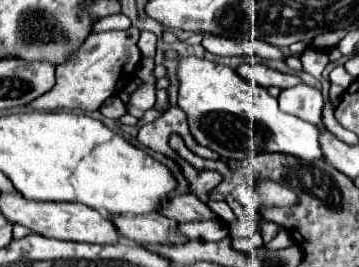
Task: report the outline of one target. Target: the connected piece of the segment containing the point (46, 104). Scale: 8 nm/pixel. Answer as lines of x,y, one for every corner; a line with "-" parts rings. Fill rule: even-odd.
129,27
125,31
105,31
105,33
91,33
83,41
83,45
57,67
55,71
55,87
43,93
39,99
33,99
27,107
35,111
85,111
91,113
103,105
105,99
123,89
127,83
127,75
135,73
135,67
141,59
141,51
137,47
139,29
-
125,79
125,81
123,81

